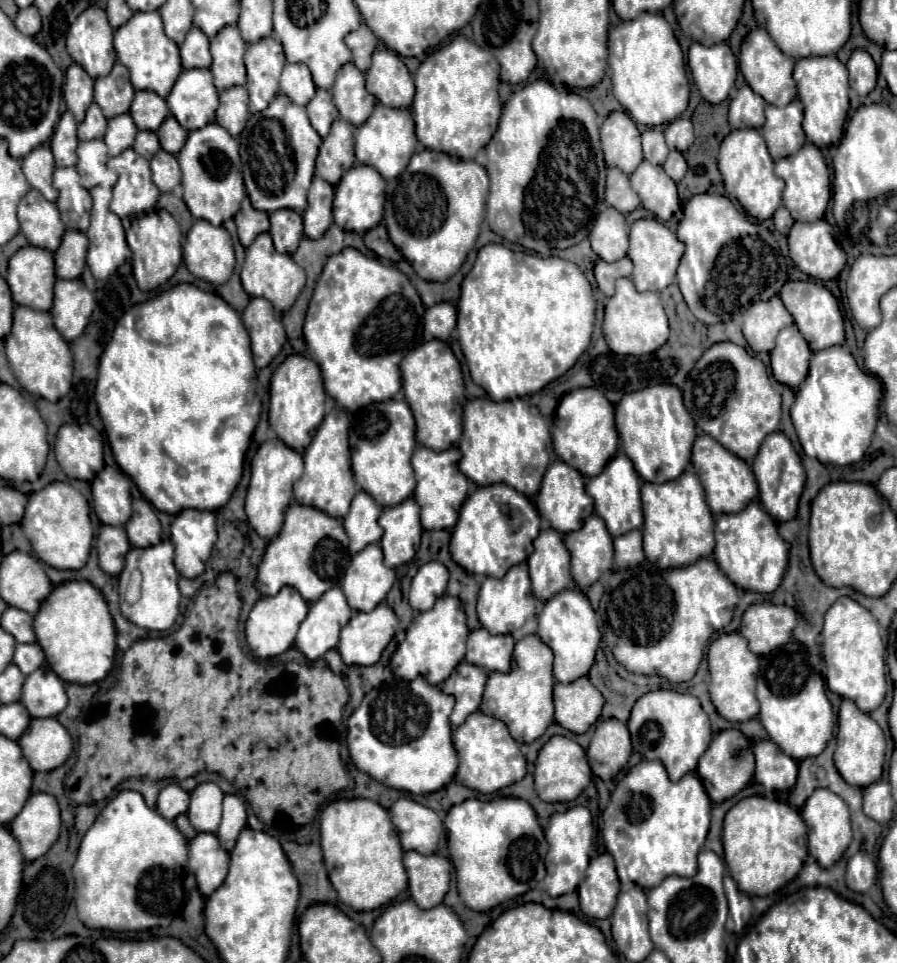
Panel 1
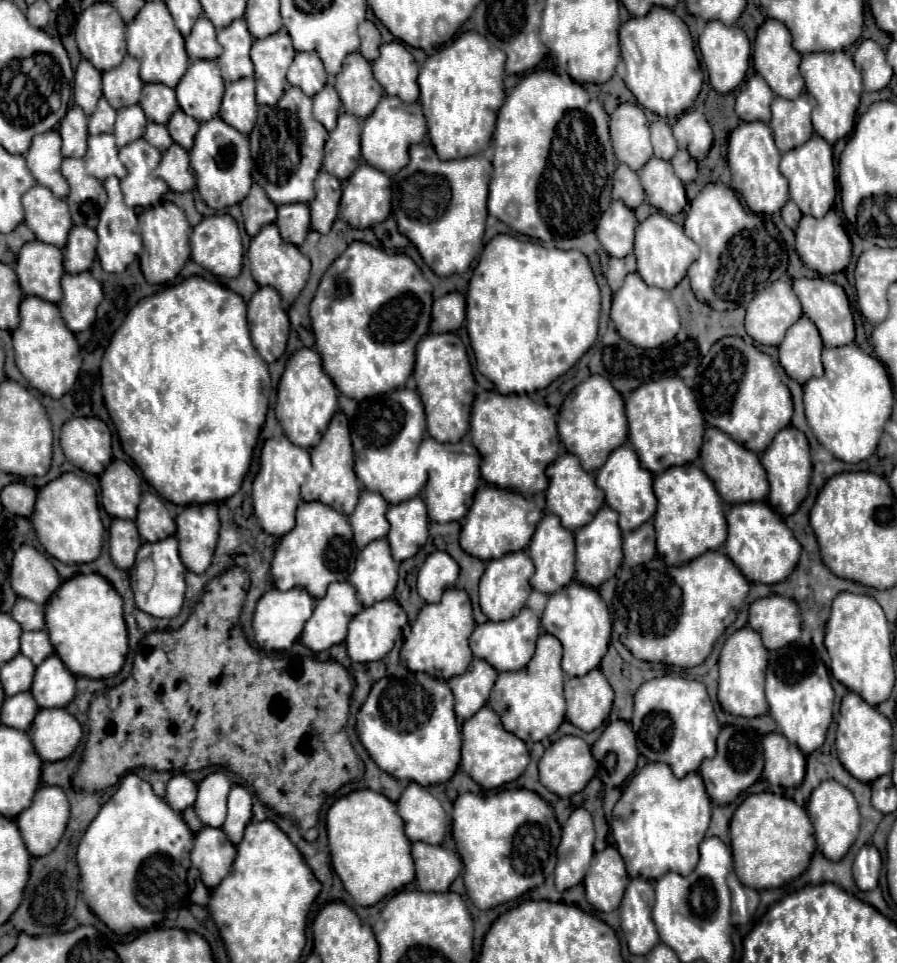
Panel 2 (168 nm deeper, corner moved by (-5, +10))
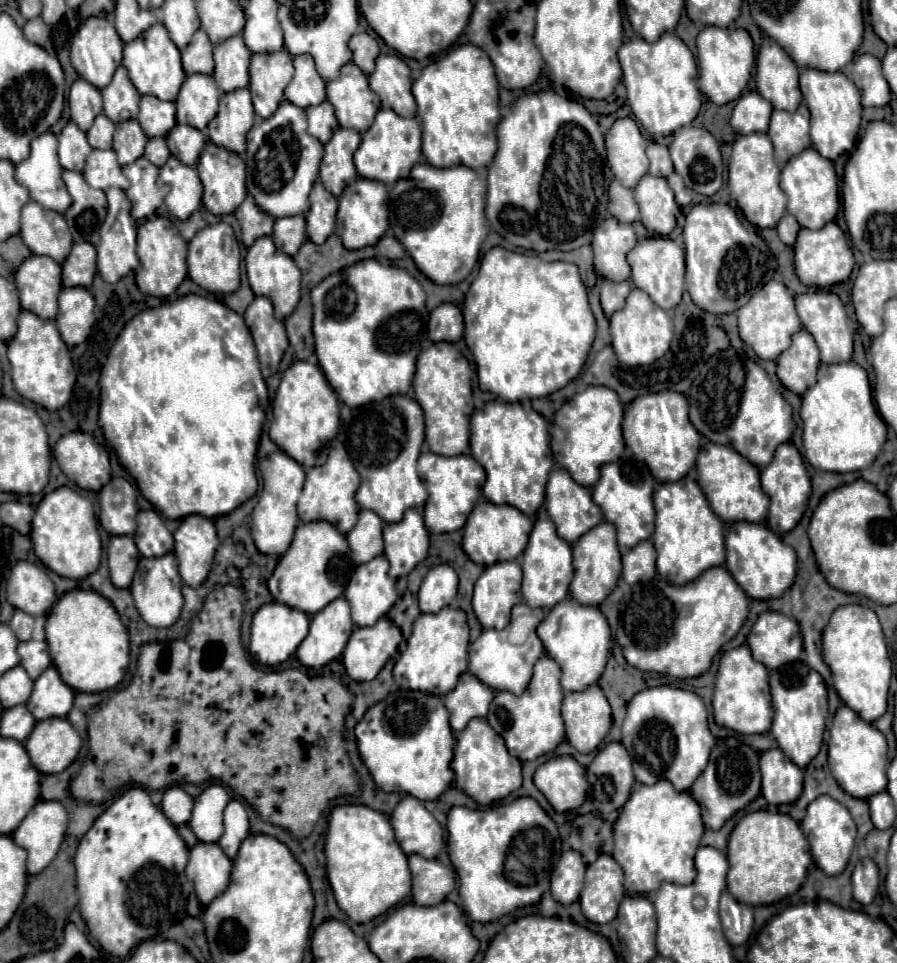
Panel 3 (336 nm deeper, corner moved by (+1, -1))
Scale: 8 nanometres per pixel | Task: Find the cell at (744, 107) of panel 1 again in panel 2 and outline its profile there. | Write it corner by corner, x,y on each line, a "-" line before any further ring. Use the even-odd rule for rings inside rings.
752,75
744,89
736,97
736,115
742,121
770,121
770,103
774,99
772,89
760,75

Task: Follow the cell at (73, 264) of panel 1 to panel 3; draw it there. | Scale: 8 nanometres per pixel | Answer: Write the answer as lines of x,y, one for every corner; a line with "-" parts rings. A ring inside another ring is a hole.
88,242
74,244
68,260
62,264
64,288
84,286
88,288
96,274
96,248

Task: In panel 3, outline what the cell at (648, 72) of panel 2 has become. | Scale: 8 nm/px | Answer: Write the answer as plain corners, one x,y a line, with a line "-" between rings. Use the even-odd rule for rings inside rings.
664,32
656,44
634,38
622,44
618,58
624,72
622,82
628,90
628,104
650,136
670,136
698,116
702,96
696,84
696,60
690,48
674,32

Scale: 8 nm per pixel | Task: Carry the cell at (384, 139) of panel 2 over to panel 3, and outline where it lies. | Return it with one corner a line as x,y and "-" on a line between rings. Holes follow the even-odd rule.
380,108
374,124
364,132
360,148
354,152
353,160
362,178
380,180
384,184
396,184
402,178
408,178
412,166
420,160
422,148
420,148
422,130
416,118
402,118
390,108

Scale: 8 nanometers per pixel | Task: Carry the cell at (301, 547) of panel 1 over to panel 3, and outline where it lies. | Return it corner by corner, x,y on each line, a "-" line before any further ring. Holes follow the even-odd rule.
300,524
290,550
280,558
272,578
268,580
272,598
306,614
320,612
328,602
342,596
344,588
348,586
348,580
352,576
348,552
350,548
346,536
336,532
332,524

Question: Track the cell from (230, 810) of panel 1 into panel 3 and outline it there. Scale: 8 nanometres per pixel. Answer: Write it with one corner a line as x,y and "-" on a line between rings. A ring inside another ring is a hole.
230,800
228,808
224,810
224,836
218,840
220,848
224,848
228,858
234,858
238,854
238,848
242,840
248,836
250,824
248,814
238,800

